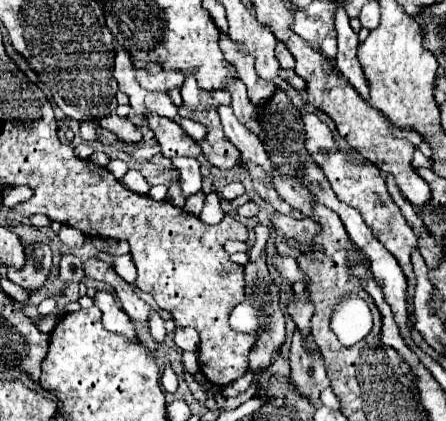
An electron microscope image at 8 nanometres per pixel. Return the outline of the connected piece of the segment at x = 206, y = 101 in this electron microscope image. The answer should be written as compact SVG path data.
M186 74L186 82L182 86L182 100L184 106L188 110L200 112L200 110L218 110L220 106L230 106L230 94L226 90L218 90L218 92L206 92L200 90L196 84L196 78L192 78L192 74Z

